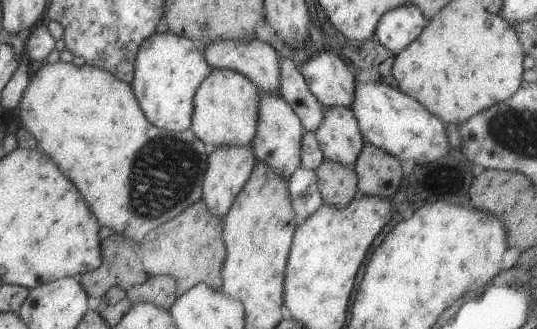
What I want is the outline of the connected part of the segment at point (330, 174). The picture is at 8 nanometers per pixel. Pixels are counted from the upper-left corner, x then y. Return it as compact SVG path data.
M324 159L314 171L317 189L326 205L346 206L359 189L356 171L350 165Z

